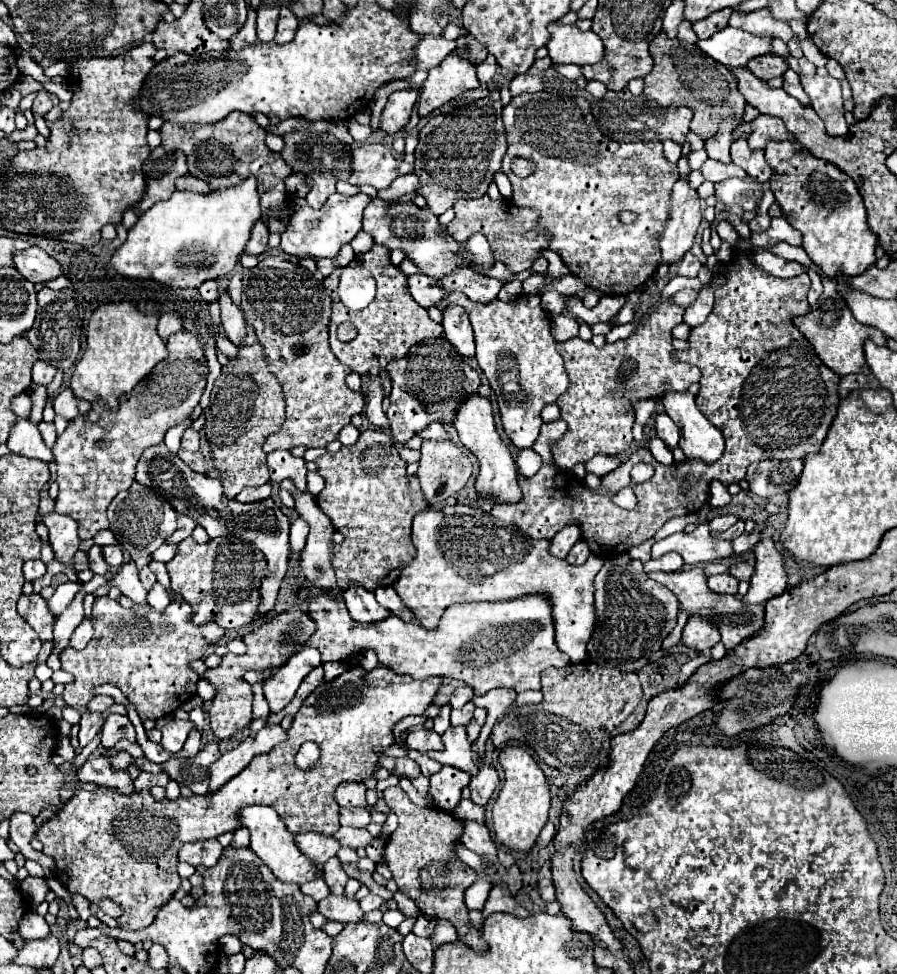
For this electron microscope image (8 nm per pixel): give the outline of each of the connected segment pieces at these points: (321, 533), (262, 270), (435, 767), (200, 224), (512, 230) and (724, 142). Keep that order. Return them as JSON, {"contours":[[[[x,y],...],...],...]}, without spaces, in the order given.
{"contours":[[[[292,494],[296,500],[296,508],[300,518],[304,518],[310,524],[310,534],[306,540],[306,548],[302,550],[300,568],[310,586],[316,586],[320,590],[330,590],[336,586],[334,568],[330,564],[334,542],[330,540],[334,534],[330,518],[318,508],[316,498],[312,494]]],[[[266,256],[258,262],[258,266],[246,270],[242,280],[242,310],[246,322],[254,326],[258,336],[258,344],[262,346],[262,354],[268,362],[268,370],[276,376],[284,390],[286,398],[286,420],[278,432],[268,436],[264,442],[264,452],[288,450],[292,446],[306,448],[324,448],[326,444],[338,440],[340,430],[350,424],[354,414],[364,410],[366,396],[362,392],[354,392],[346,386],[344,378],[350,374],[350,368],[338,362],[328,346],[328,322],[330,322],[330,296],[326,294],[320,280],[314,278],[312,272],[304,270],[300,264],[286,260],[284,256]]],[[[406,748],[406,754],[408,754],[408,758],[412,758],[412,760],[418,762],[421,773],[426,777],[430,777],[440,770],[440,764],[434,762],[434,760],[427,755],[424,756],[424,754],[420,754],[420,752],[414,752],[414,750],[410,750],[410,748]]],[[[248,176],[240,186],[212,190],[210,194],[196,194],[190,190],[176,190],[168,200],[156,202],[146,214],[140,216],[136,226],[128,230],[128,240],[112,256],[112,266],[128,278],[156,280],[178,288],[198,288],[206,280],[218,280],[232,272],[240,254],[250,240],[250,230],[262,218],[260,196],[256,192],[256,178]]],[[[484,194],[482,198],[476,198],[476,200],[458,200],[458,202],[454,202],[452,208],[454,208],[456,216],[446,226],[446,232],[456,242],[466,242],[466,238],[470,238],[470,234],[476,234],[476,232],[484,234],[492,248],[494,262],[506,264],[506,268],[514,274],[532,268],[536,258],[544,250],[548,250],[550,234],[546,234],[546,230],[542,230],[538,226],[538,210],[514,206],[514,202],[510,202],[510,200],[492,200],[488,194]]],[[[726,118],[720,122],[718,126],[718,132],[714,138],[706,140],[706,152],[712,160],[718,160],[718,162],[724,162],[728,164],[730,162],[730,144],[732,144],[732,134],[734,134],[734,128],[742,122],[742,118]]]]}

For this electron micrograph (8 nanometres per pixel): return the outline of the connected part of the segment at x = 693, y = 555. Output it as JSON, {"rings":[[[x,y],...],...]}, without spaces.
{"rings":[[[706,522],[698,524],[694,532],[678,532],[672,534],[652,546],[652,558],[660,558],[666,552],[678,552],[686,564],[706,564],[714,560],[734,558],[734,550],[730,546],[730,540],[720,540],[710,534],[710,528]]]}

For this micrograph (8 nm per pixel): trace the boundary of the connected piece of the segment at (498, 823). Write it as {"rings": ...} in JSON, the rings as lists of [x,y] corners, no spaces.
{"rings":[[[510,744],[500,752],[500,764],[504,768],[506,782],[494,802],[492,822],[496,830],[496,838],[512,850],[530,850],[538,840],[542,826],[548,820],[550,810],[550,788],[546,784],[546,776],[538,762],[519,744]]]}

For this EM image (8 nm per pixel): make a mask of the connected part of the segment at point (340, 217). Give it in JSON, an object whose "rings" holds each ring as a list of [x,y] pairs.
{"rings":[[[332,194],[320,210],[312,210],[304,198],[296,198],[290,208],[290,224],[282,232],[280,250],[290,258],[334,258],[344,244],[350,244],[362,230],[362,212],[368,206],[370,196],[356,194]]]}

